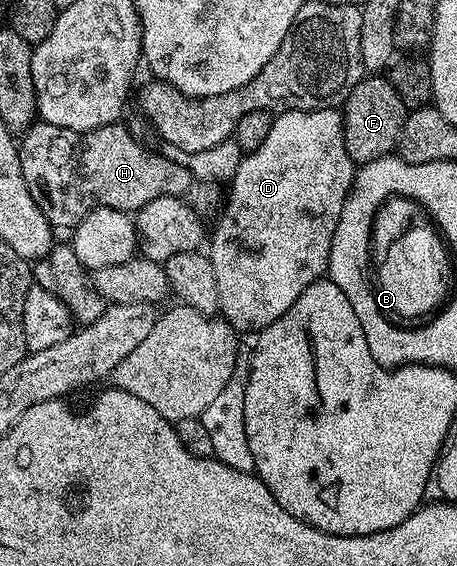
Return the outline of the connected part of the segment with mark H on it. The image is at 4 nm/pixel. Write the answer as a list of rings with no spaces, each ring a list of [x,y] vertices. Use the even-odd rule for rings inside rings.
[[[35,121],[19,139],[17,152],[19,165],[23,169],[23,181],[27,181],[27,189],[31,197],[35,197],[35,205],[47,217],[47,221],[55,229],[72,229],[77,226],[87,213],[97,207],[110,207],[126,213],[136,213],[147,201],[155,197],[170,195],[183,199],[194,211],[206,213],[213,206],[220,204],[223,195],[217,192],[218,184],[213,181],[200,183],[198,176],[190,171],[184,162],[176,163],[165,155],[156,155],[148,151],[127,128],[121,127],[120,122],[103,125],[94,131],[72,131],[59,125],[51,125],[44,121]]]

